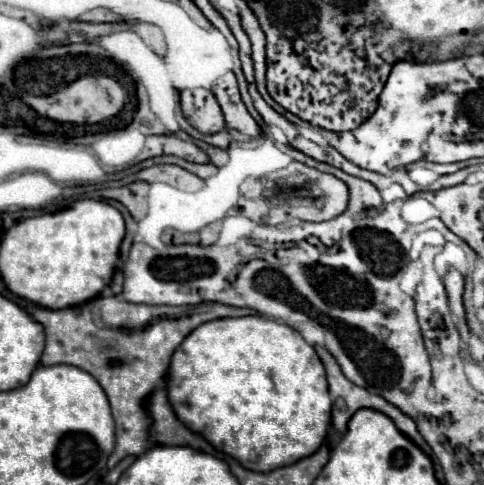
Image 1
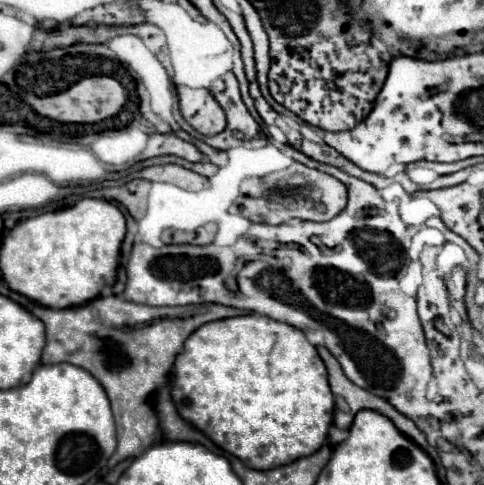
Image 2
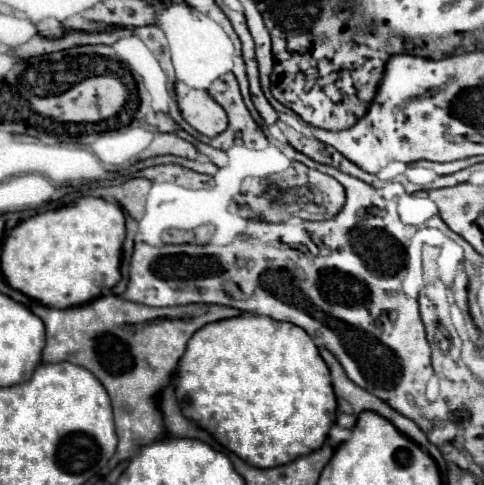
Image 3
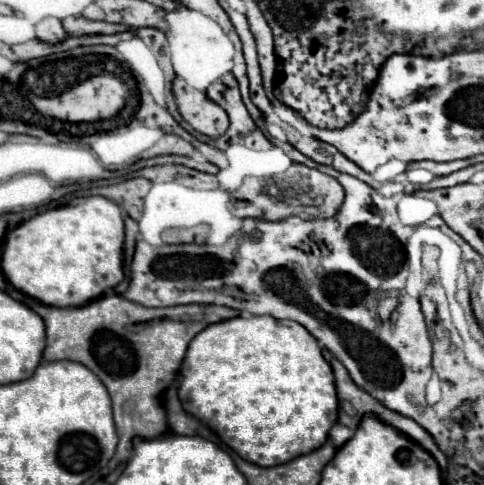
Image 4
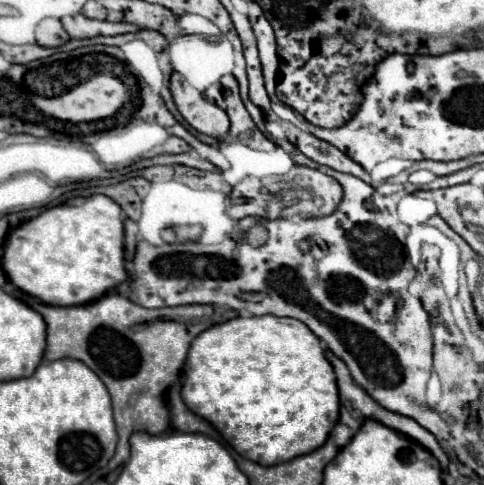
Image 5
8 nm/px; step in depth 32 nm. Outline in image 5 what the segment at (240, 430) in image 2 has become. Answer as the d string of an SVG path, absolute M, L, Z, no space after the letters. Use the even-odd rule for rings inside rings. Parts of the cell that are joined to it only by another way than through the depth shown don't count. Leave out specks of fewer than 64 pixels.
M272 314L232 318L224 324L216 324L204 330L188 352L184 364L184 388L182 398L186 406L206 418L218 428L224 440L244 458L272 466L288 462L296 456L308 454L320 448L340 416L340 398L336 386L336 374L324 350L320 338L300 320L290 318L290 378L288 378L288 318Z

